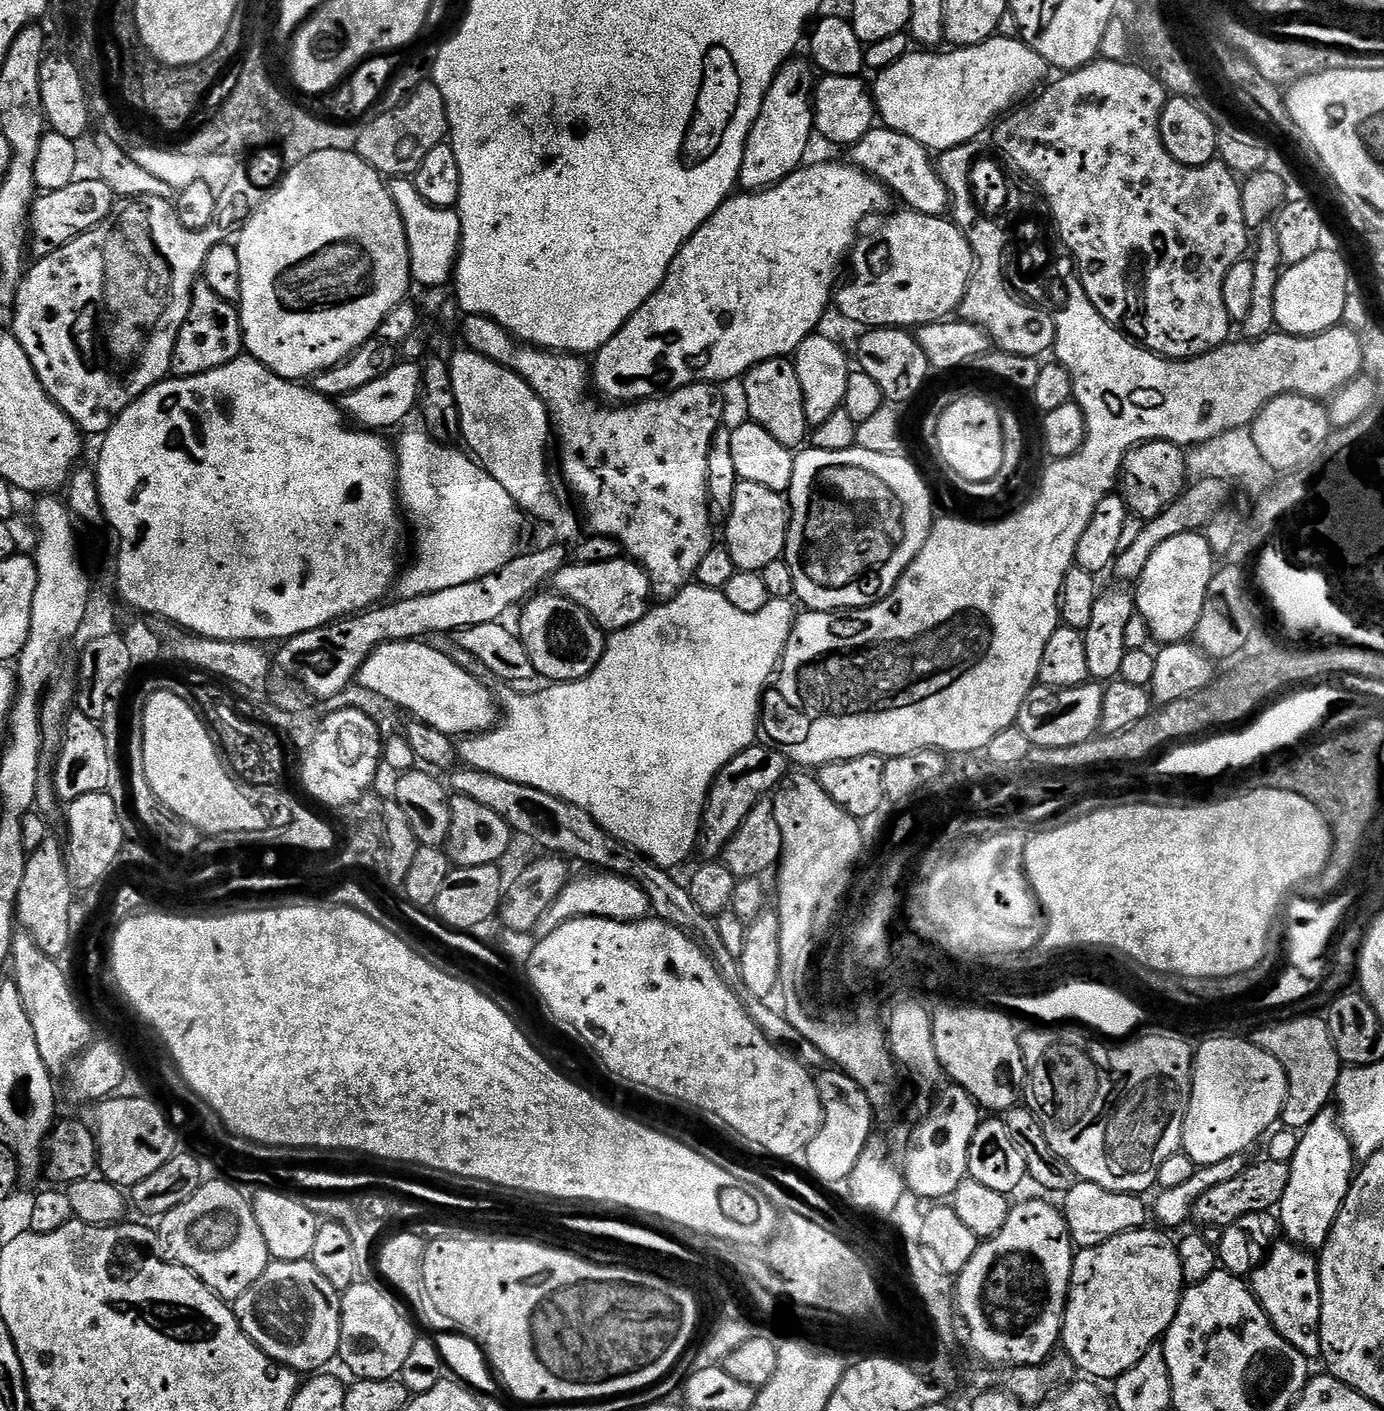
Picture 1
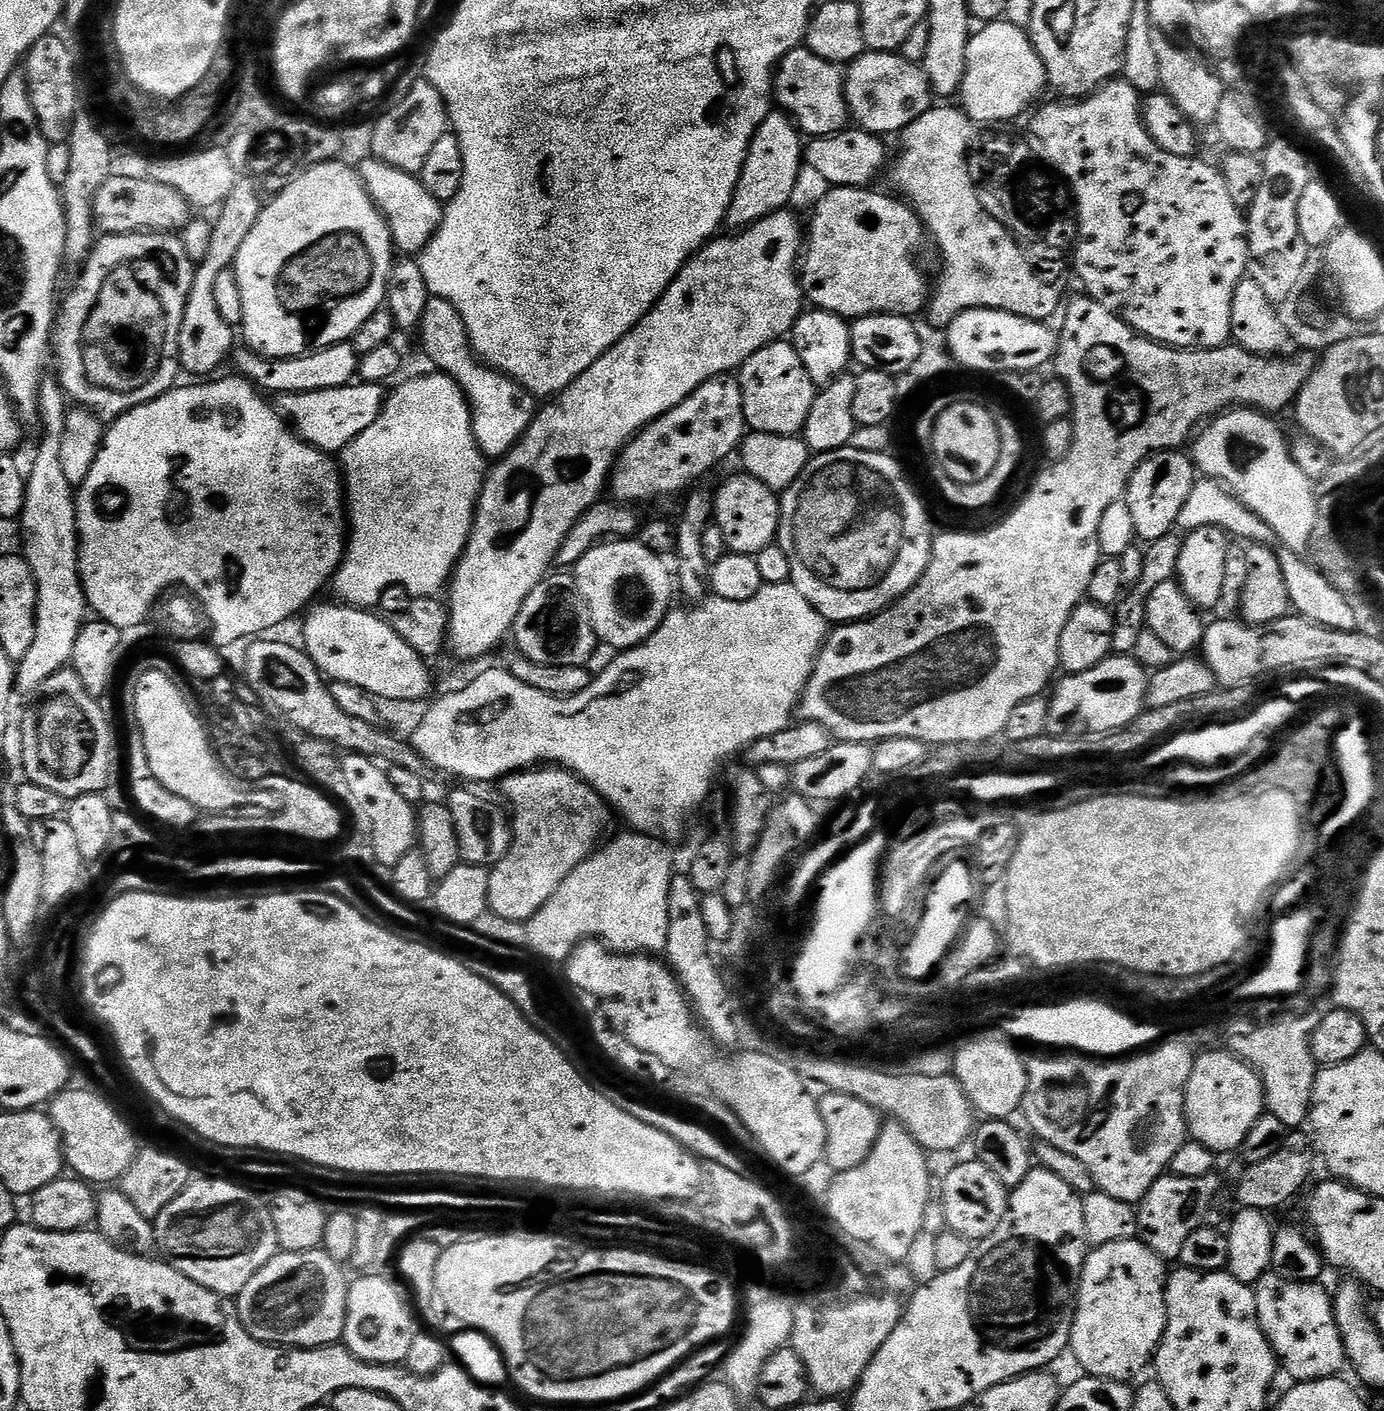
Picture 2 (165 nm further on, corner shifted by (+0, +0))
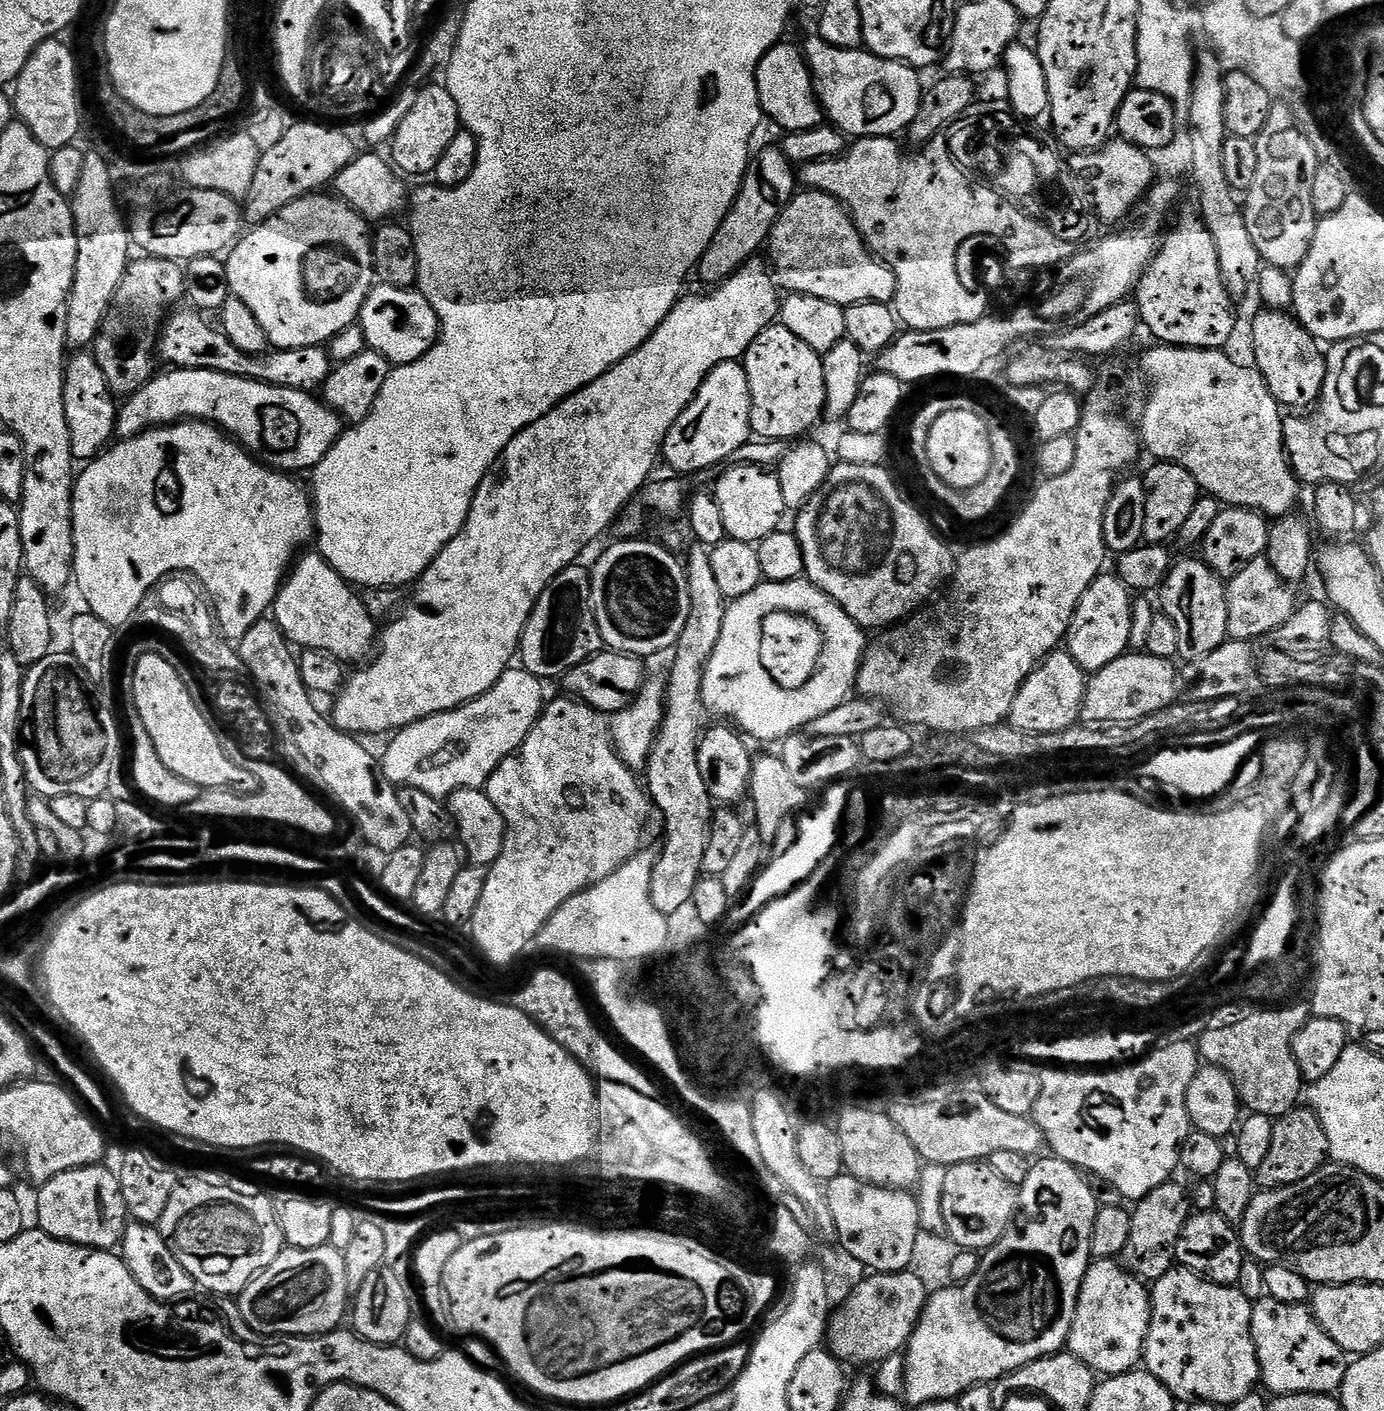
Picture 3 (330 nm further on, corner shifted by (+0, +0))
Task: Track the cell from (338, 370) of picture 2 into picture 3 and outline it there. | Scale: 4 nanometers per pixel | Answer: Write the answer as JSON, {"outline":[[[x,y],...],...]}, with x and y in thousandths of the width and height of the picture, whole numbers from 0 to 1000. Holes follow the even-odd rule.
{"outline":[[[127,220],[119,226],[114,242],[114,249],[122,255],[122,259],[128,261],[148,261],[160,265],[166,265],[178,269],[186,269],[190,272],[197,272],[202,275],[209,275],[216,278],[230,279],[236,268],[240,264],[241,257],[236,246],[218,245],[217,247],[203,247],[193,251],[183,251],[172,248],[163,240],[161,235],[150,230],[144,220]]]}

